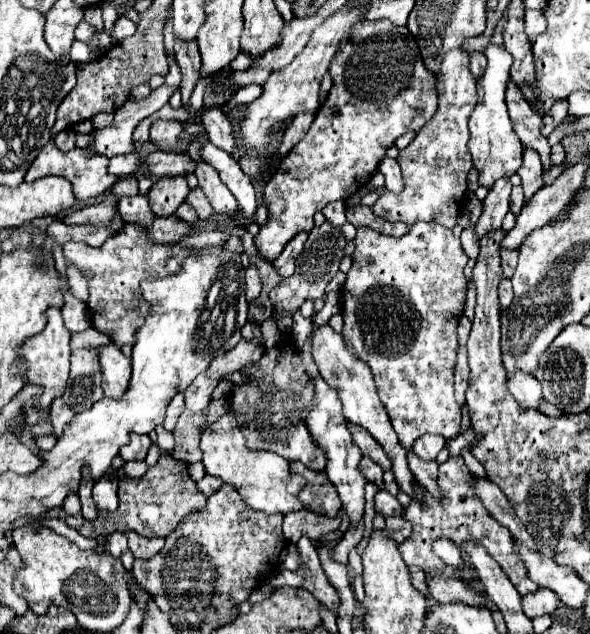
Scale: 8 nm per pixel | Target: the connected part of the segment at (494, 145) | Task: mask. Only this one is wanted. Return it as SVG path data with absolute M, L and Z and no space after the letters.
M488 42L488 46L484 48L484 56L488 58L488 66L484 74L478 76L476 80L478 104L470 116L472 138L468 142L468 150L472 154L474 168L480 174L480 184L490 188L500 176L516 174L516 170L520 168L520 160L522 160L522 142L514 132L512 120L506 110L506 100L504 100L506 86L510 82L510 66L514 58L502 44L492 44L492 42Z

